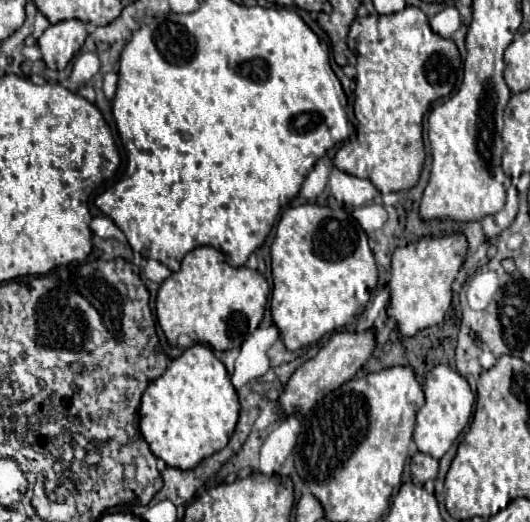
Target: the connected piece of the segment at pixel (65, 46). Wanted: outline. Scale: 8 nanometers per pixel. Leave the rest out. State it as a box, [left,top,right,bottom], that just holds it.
[38,21,86,69]

